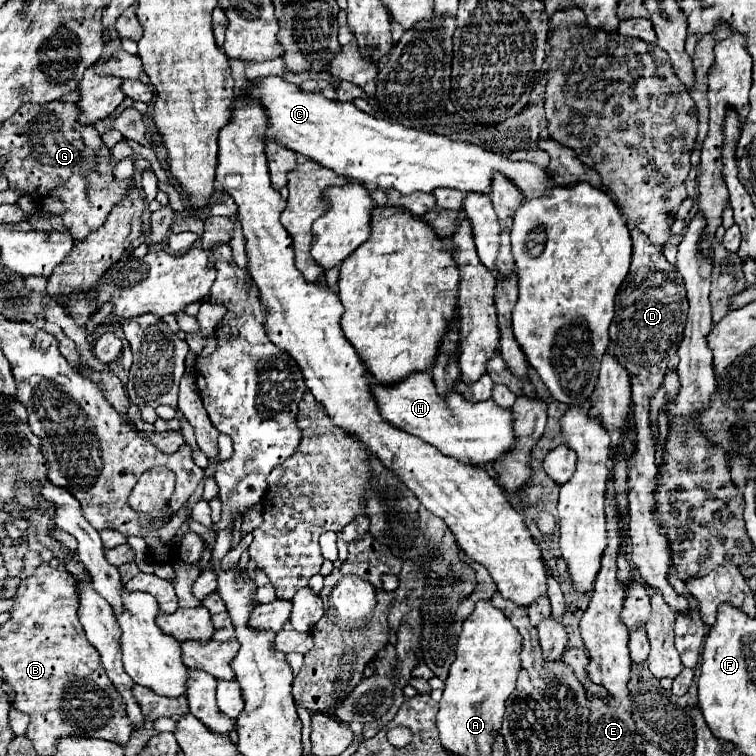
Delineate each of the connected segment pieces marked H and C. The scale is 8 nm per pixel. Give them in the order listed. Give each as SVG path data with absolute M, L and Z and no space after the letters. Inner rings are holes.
M427 371L411 373L409 377L391 385L383 385L377 379L369 377L369 387L379 405L379 413L387 423L431 443L433 447L443 451L443 455L457 461L485 465L495 461L495 457L507 453L507 449L511 449L511 445L515 443L509 409L499 409L493 399L471 403L455 391L447 393L447 397L441 397L437 395L435 383Z
M265 77L259 83L255 83L249 93L251 99L259 101L267 113L267 133L265 139L275 141L295 153L305 155L307 159L319 163L321 167L327 167L339 175L345 175L353 181L361 183L375 183L381 189L397 189L401 193L431 193L437 187L449 187L457 189L461 193L491 193L491 183L497 173L507 177L517 185L517 189L523 193L525 199L541 197L551 189L551 173L547 167L539 167L529 161L509 161L507 157L481 149L473 143L465 141L453 141L445 135L437 133L425 133L417 129L407 129L399 123L387 121L387 119L377 119L373 115L367 115L359 111L353 103L341 103L341 101L331 101L325 99L321 93L307 93L301 87L295 87L293 83L287 83L281 77Z

